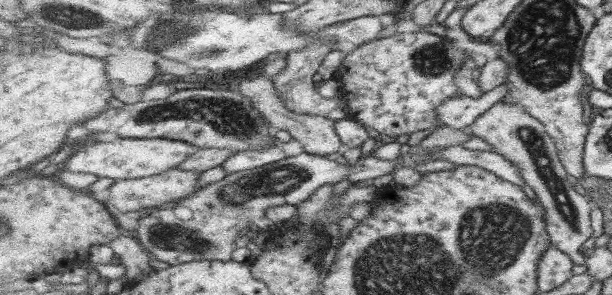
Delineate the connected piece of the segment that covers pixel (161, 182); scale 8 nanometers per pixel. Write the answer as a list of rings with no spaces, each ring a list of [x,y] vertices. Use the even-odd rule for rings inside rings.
[[[176,167],[175,169],[163,172],[148,178],[122,179],[115,182],[111,187],[111,195],[108,198],[108,205],[114,205],[120,211],[132,212],[142,211],[145,208],[155,206],[169,206],[179,198],[191,196],[196,193],[196,184],[200,180],[202,172],[199,170],[186,170]]]

